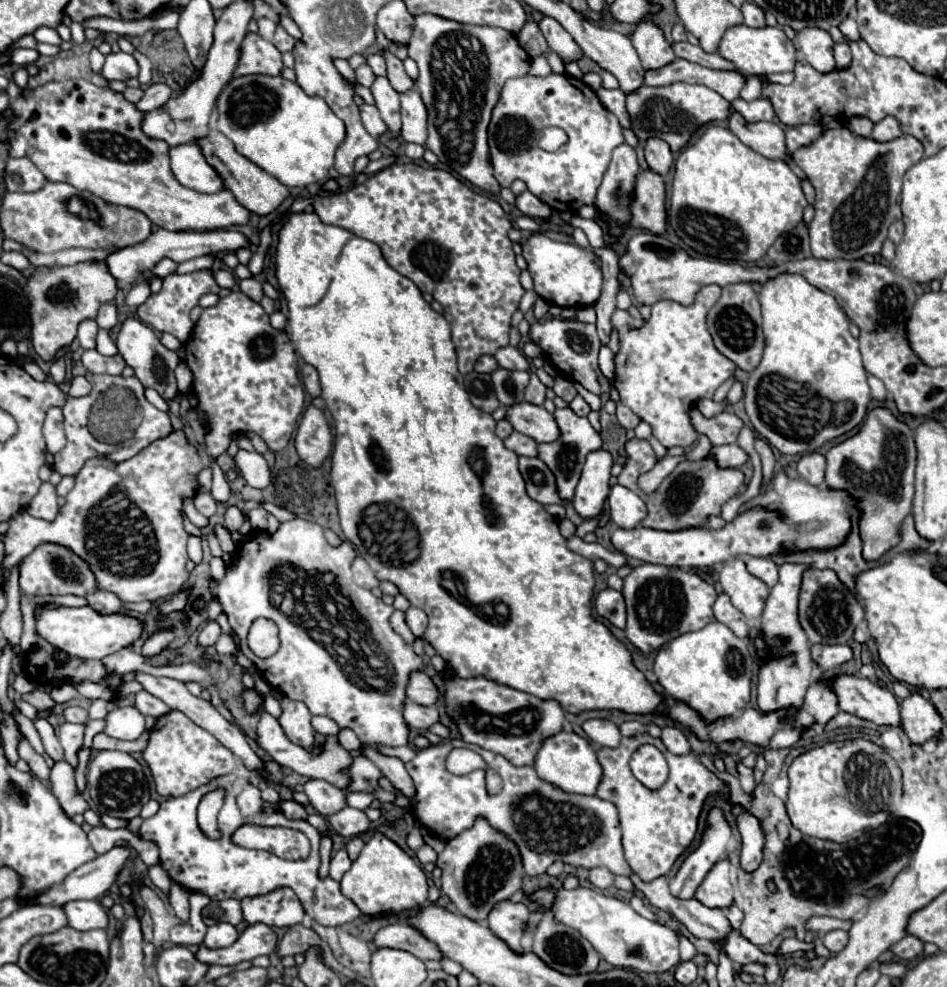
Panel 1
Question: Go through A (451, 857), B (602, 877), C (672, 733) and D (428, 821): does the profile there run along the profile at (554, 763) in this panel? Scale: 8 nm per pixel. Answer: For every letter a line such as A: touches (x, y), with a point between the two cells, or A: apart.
A: apart
B: apart
C: apart
D: touches (557, 786)

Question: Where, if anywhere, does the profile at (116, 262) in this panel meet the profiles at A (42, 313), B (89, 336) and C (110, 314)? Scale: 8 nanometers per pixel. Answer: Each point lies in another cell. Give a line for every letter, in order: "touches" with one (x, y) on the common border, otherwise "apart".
A: touches (110, 272)
B: apart
C: apart

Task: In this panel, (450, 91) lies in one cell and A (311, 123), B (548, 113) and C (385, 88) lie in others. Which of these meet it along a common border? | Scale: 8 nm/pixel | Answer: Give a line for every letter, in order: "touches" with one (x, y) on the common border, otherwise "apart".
A: apart
B: touches (489, 123)
C: apart

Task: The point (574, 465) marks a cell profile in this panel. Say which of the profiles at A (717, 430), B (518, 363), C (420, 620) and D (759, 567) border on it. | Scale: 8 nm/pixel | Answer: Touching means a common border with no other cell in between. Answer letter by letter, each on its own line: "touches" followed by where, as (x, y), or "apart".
A: apart
B: apart
C: apart
D: apart

